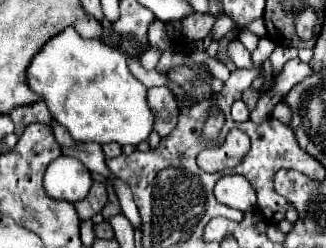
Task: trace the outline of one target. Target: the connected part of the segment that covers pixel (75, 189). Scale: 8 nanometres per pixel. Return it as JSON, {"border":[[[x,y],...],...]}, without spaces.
{"border":[[[59,156],[49,164],[43,178],[43,188],[49,198],[75,204],[89,194],[91,182],[89,170],[77,158]]]}

